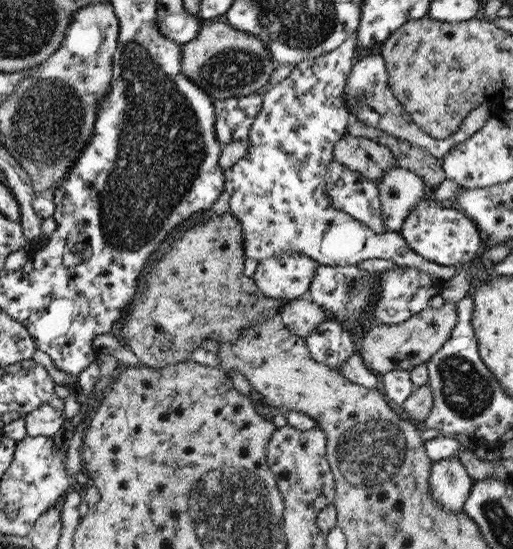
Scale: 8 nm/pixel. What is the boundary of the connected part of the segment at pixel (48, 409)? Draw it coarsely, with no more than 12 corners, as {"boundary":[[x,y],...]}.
{"boundary":[[47,402],[27,413],[27,437],[53,438],[65,419]]}

